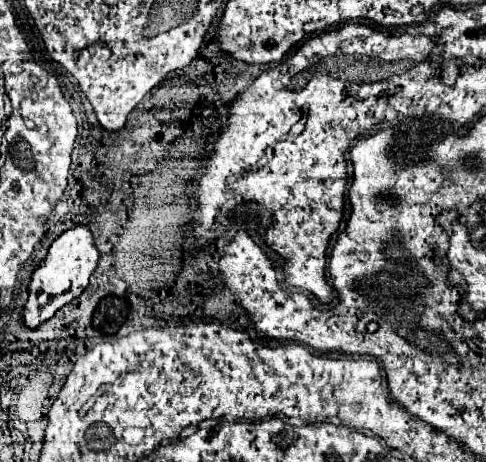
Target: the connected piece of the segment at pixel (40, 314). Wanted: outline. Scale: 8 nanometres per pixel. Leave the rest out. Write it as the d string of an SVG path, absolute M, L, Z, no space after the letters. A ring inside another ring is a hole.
M79 224L67 232L63 232L49 248L49 254L33 272L29 282L29 298L23 308L23 324L35 330L39 324L49 320L59 308L69 304L71 300L79 298L81 292L89 284L89 276L95 272L99 260L99 252L93 242L93 234L87 226Z

